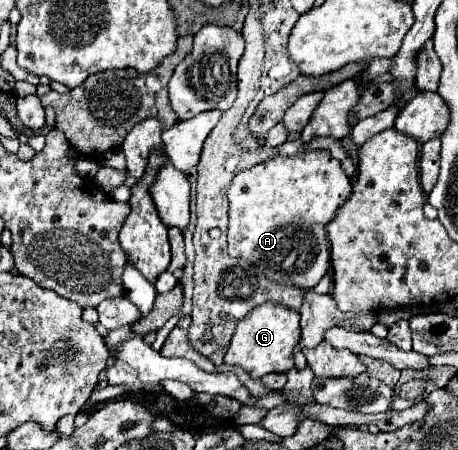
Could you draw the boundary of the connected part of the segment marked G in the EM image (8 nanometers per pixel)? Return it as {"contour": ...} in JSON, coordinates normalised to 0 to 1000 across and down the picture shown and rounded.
{"contour":[[[579,671],[522,716],[491,787],[491,809],[531,818],[548,840],[570,840],[592,827],[631,827],[640,818],[640,773],[653,751],[653,693],[614,676]]]}

